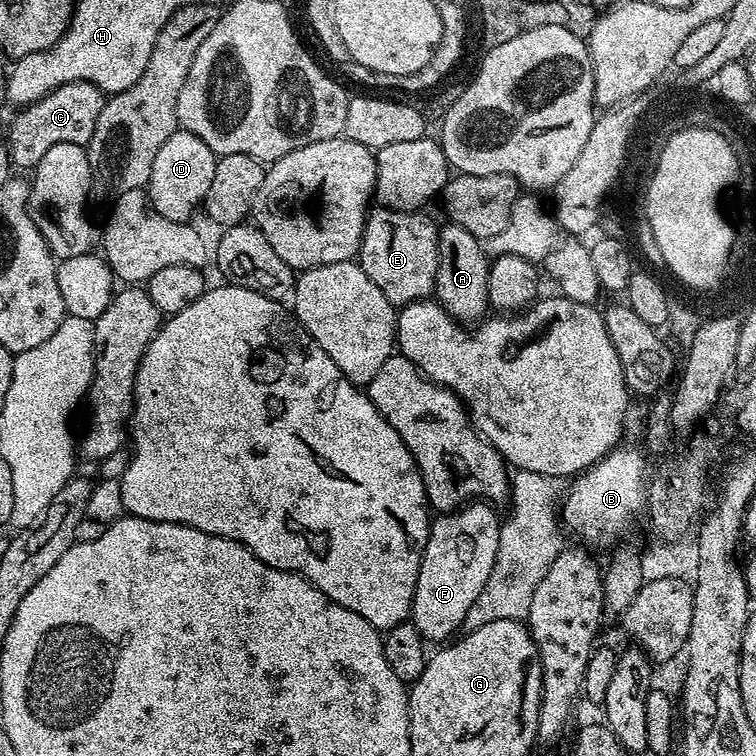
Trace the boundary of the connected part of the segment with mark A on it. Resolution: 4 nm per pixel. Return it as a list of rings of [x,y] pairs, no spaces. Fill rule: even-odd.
[[[448,222],[440,228],[438,238],[438,274],[435,299],[458,322],[479,322],[489,315],[488,266],[490,257],[485,245],[462,230],[462,226]]]

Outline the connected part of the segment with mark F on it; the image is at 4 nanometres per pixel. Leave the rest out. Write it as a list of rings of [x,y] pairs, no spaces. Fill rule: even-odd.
[[[473,502],[455,512],[437,515],[429,523],[410,617],[421,640],[451,641],[463,629],[470,605],[482,594],[482,586],[486,586],[494,570],[500,541],[502,520],[492,508],[488,502]]]

